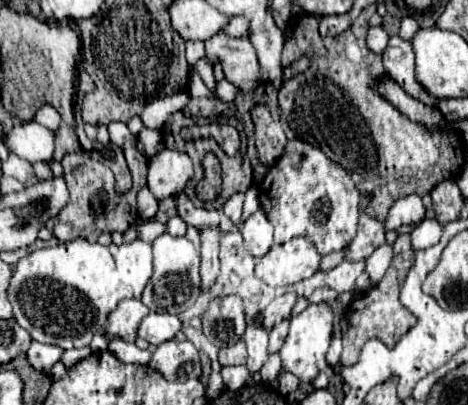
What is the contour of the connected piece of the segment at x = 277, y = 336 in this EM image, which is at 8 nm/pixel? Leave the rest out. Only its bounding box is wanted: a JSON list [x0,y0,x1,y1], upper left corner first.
[267,319,289,353]

